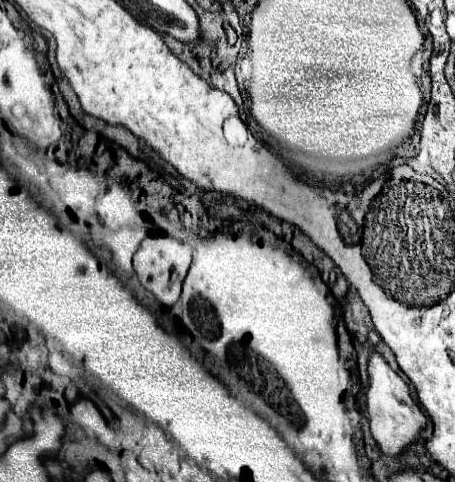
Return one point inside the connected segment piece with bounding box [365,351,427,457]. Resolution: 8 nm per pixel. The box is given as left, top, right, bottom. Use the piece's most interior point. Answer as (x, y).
(395, 419)

